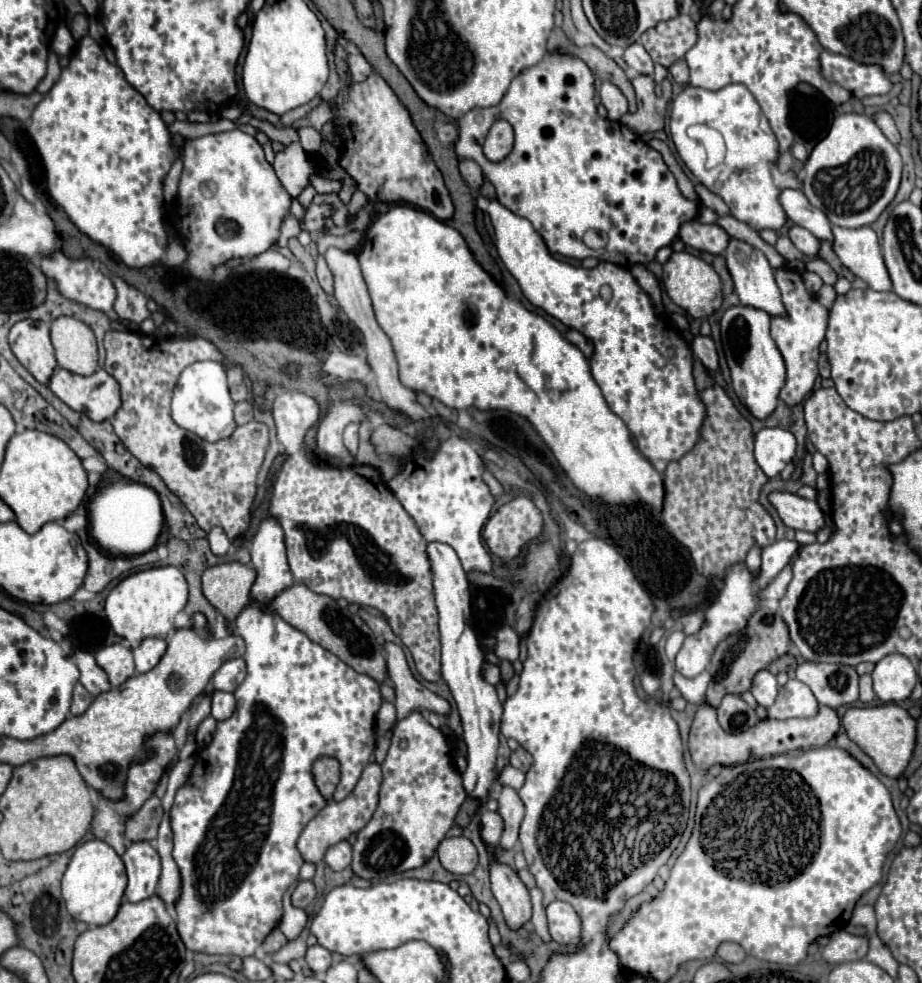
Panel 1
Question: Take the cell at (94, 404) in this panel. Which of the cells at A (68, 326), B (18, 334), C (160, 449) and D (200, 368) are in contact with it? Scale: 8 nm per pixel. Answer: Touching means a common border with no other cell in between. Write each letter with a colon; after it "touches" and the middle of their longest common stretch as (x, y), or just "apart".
A: touches (78, 374)
B: touches (51, 375)
C: touches (119, 388)
D: apart

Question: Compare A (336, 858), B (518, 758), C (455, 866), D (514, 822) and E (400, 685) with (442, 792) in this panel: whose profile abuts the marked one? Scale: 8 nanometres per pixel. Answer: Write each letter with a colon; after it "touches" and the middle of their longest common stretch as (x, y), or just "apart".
A: touches (352, 855)
B: apart
C: touches (439, 843)
D: apart
E: touches (411, 713)

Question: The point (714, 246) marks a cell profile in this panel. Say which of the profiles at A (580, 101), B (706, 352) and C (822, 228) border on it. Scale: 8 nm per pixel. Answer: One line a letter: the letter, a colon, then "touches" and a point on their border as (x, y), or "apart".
A: touches (684, 222)
B: apart
C: apart

